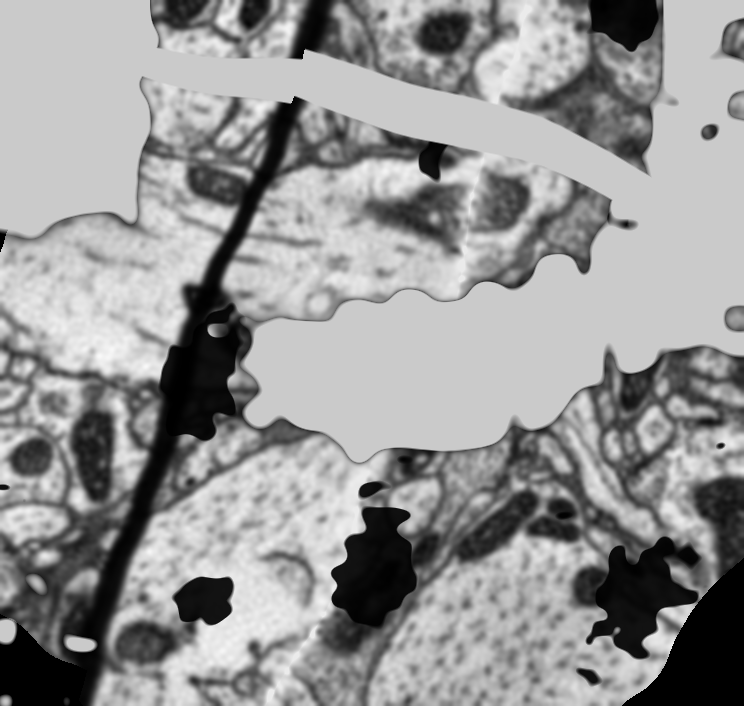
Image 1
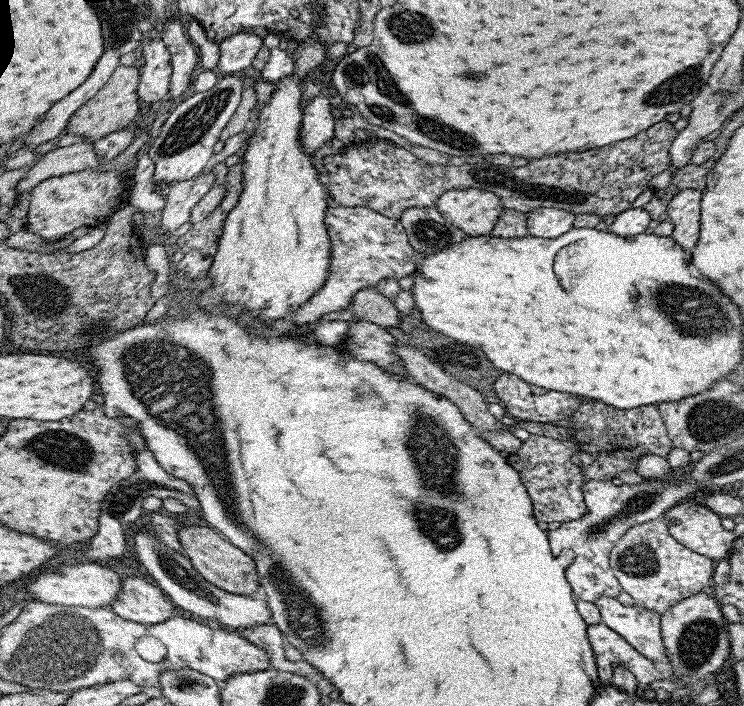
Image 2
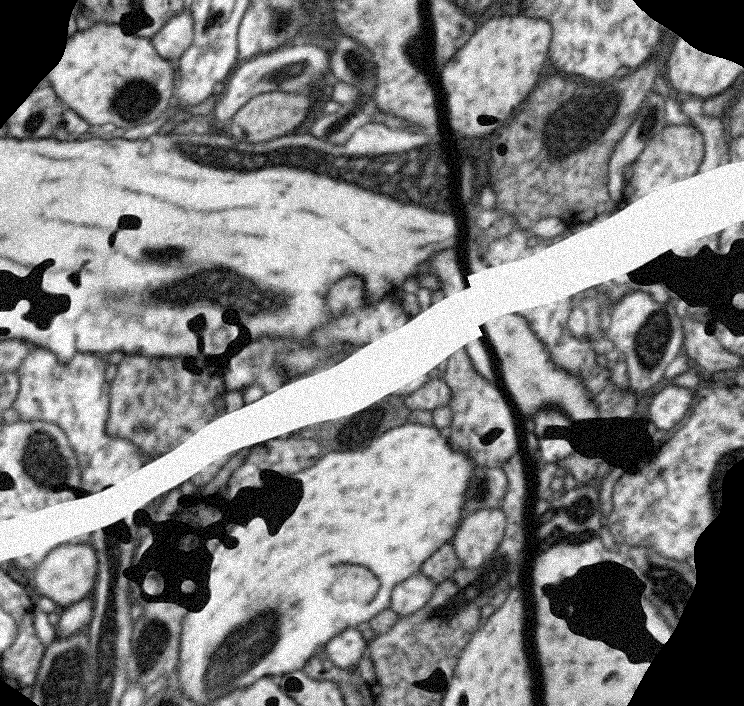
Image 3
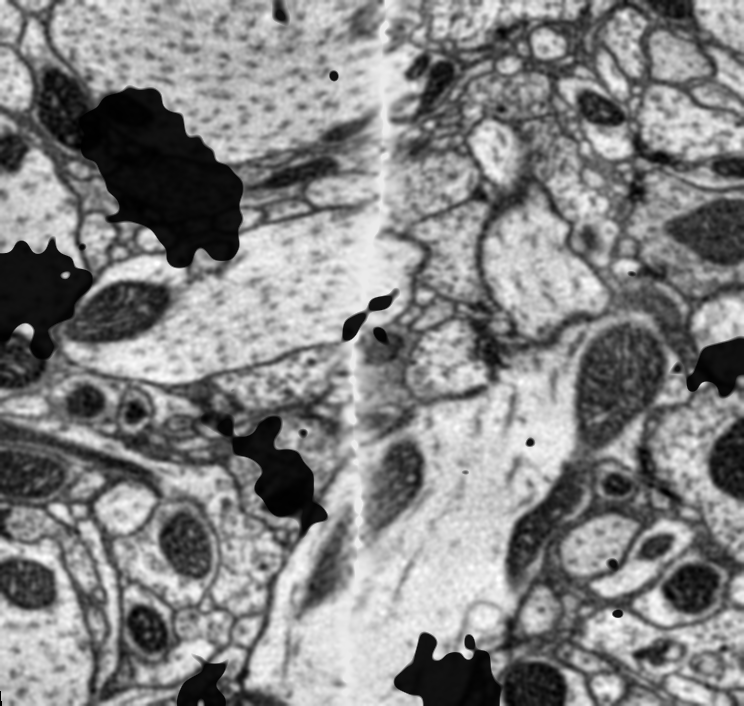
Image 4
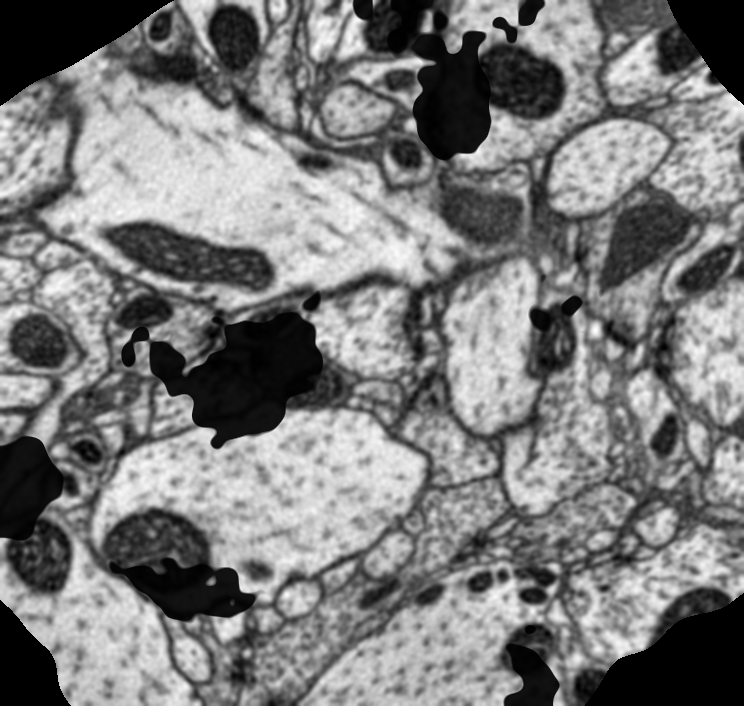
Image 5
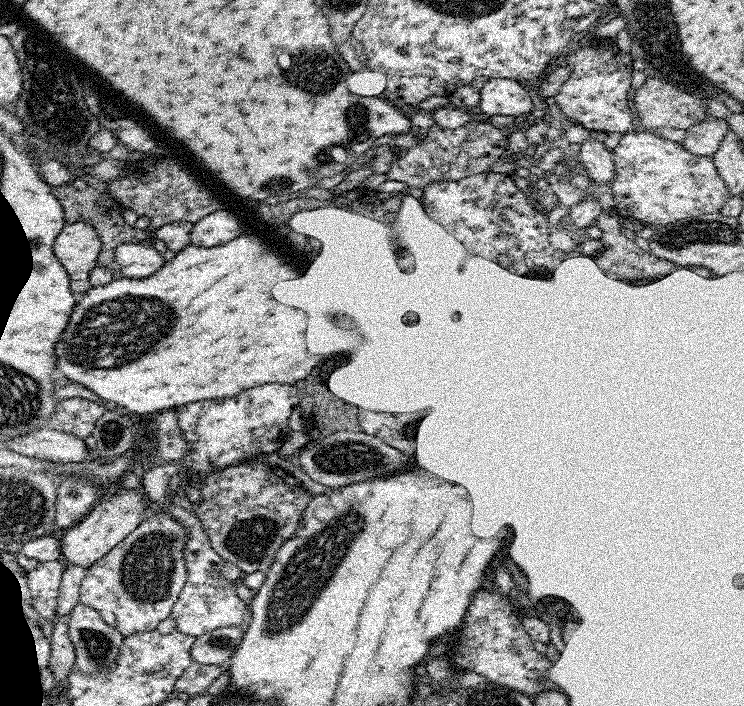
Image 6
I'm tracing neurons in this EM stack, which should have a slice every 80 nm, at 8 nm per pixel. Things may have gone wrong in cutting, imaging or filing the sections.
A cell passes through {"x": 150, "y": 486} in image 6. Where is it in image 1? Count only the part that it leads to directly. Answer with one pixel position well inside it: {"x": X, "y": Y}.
{"x": 18, "y": 465}

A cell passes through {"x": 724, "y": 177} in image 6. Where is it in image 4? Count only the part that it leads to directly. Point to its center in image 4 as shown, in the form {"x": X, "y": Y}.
{"x": 739, "y": 79}

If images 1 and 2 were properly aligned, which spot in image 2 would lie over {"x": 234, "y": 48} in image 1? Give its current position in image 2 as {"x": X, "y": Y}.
{"x": 221, "y": 684}

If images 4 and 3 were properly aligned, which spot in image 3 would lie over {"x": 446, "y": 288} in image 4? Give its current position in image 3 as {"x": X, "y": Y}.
{"x": 456, "y": 399}

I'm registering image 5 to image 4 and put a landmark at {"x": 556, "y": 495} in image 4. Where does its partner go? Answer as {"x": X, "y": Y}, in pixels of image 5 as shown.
{"x": 356, "y": 170}

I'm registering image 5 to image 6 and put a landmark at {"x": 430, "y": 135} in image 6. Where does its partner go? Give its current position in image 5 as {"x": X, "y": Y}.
{"x": 570, "y": 543}

